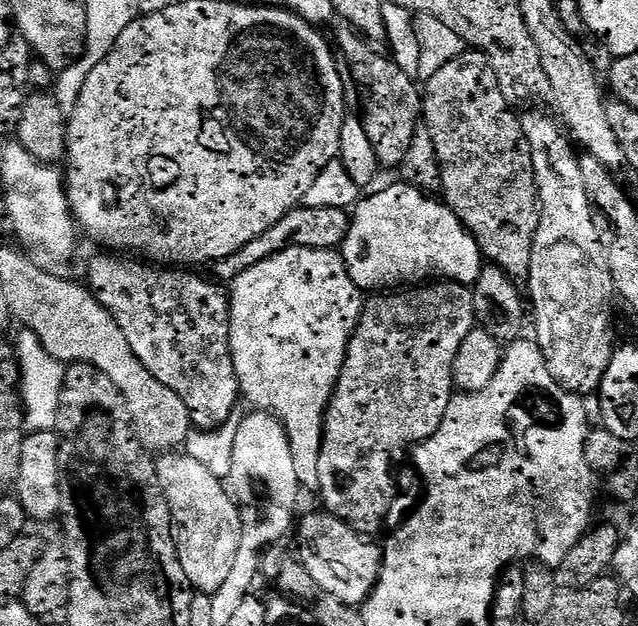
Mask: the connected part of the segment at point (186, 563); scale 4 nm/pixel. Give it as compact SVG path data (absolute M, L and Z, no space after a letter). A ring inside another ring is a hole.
M165 454L156 461L157 486L169 503L173 518L173 538L177 541L177 557L185 571L186 581L198 593L212 594L223 586L235 554L241 549L241 513L225 492L224 483L215 474L186 454Z

